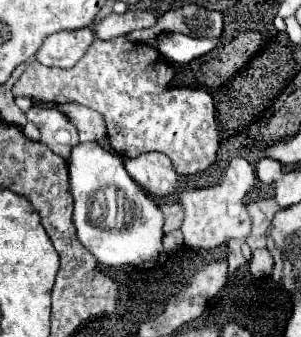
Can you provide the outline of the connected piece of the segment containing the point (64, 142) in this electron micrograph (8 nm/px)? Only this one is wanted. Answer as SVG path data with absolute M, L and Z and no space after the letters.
M32 106L26 112L26 116L40 128L40 142L44 142L54 154L62 158L68 158L70 148L80 142L78 130L70 124L70 118L56 106L52 108Z

